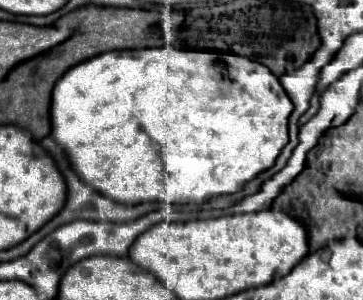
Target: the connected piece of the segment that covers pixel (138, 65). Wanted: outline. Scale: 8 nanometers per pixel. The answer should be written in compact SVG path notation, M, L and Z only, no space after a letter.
M155 47L155 49L131 49L131 51L109 51L91 57L63 73L55 83L51 95L51 139L65 151L75 175L89 187L97 189L103 197L123 203L139 205L151 201L163 203L207 203L217 195L237 193L247 181L257 177L261 171L273 167L277 155L287 145L287 121L293 111L293 103L279 85L279 79L261 63L245 59L233 53L219 51L181 51L175 47Z

